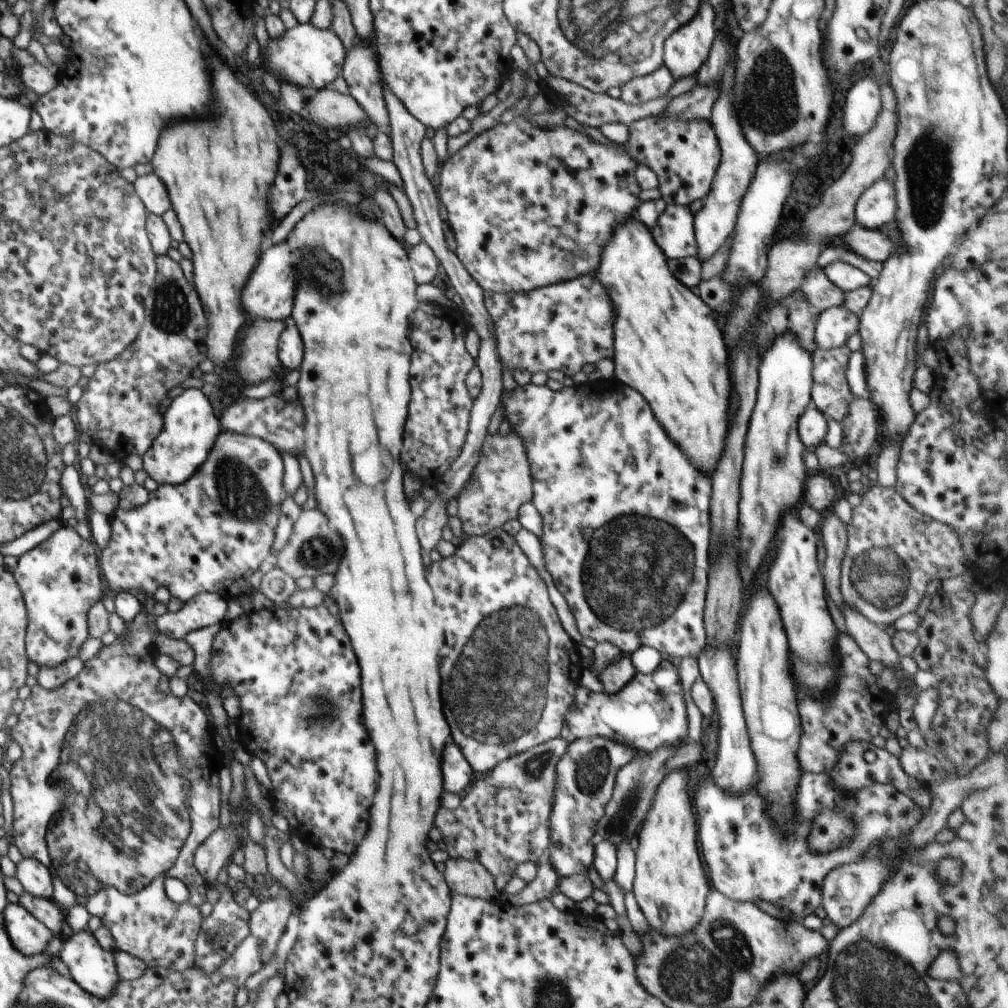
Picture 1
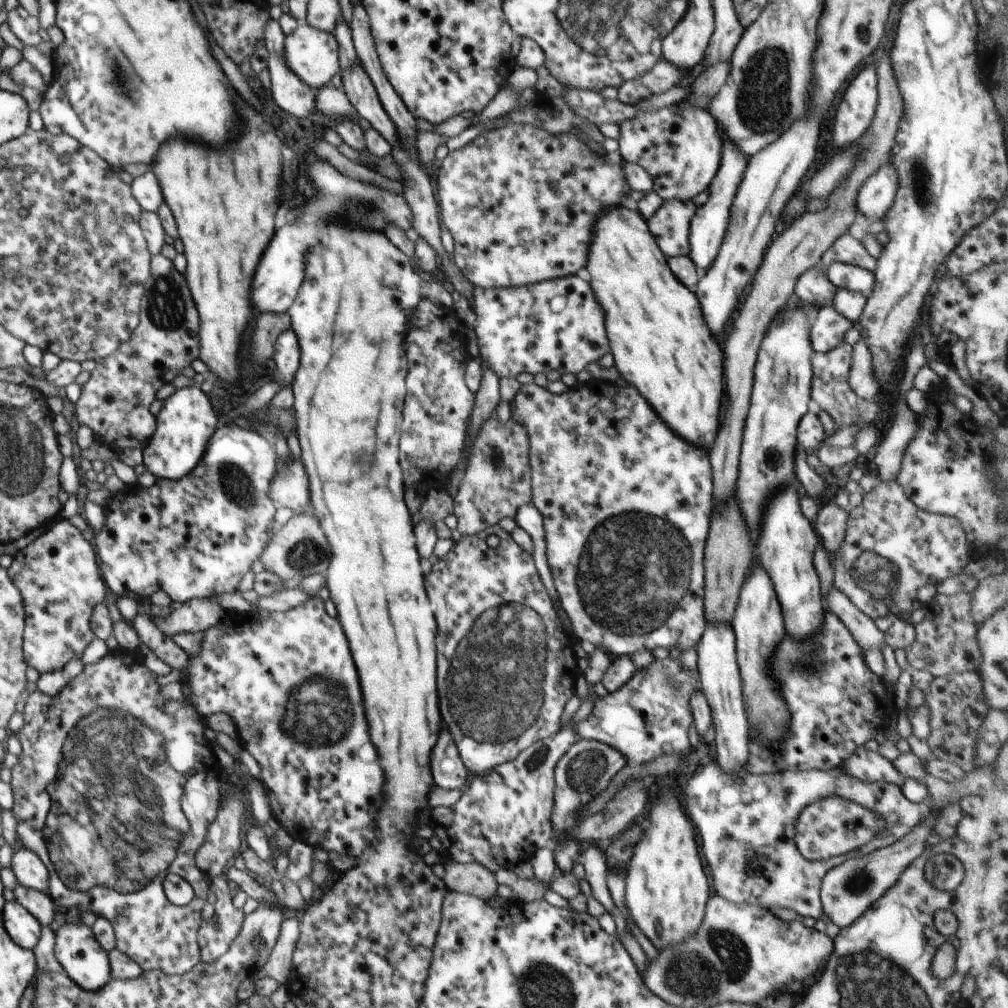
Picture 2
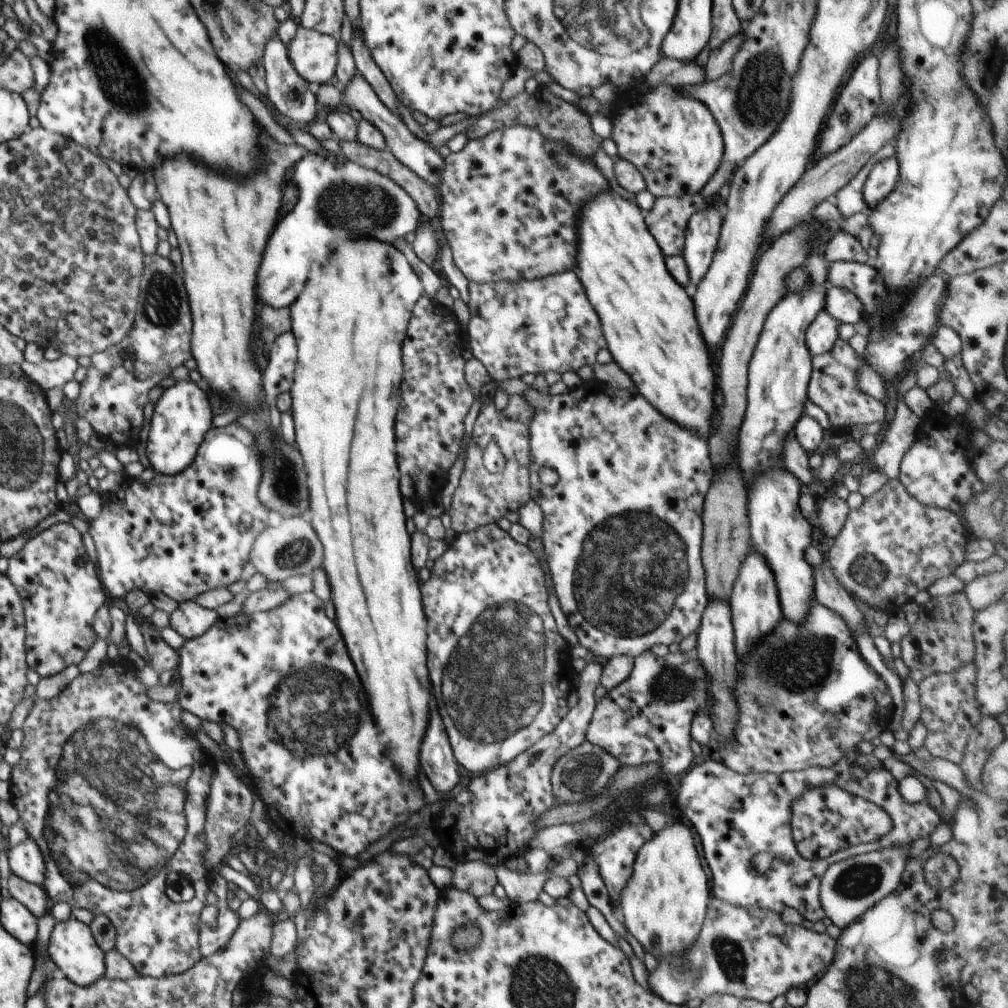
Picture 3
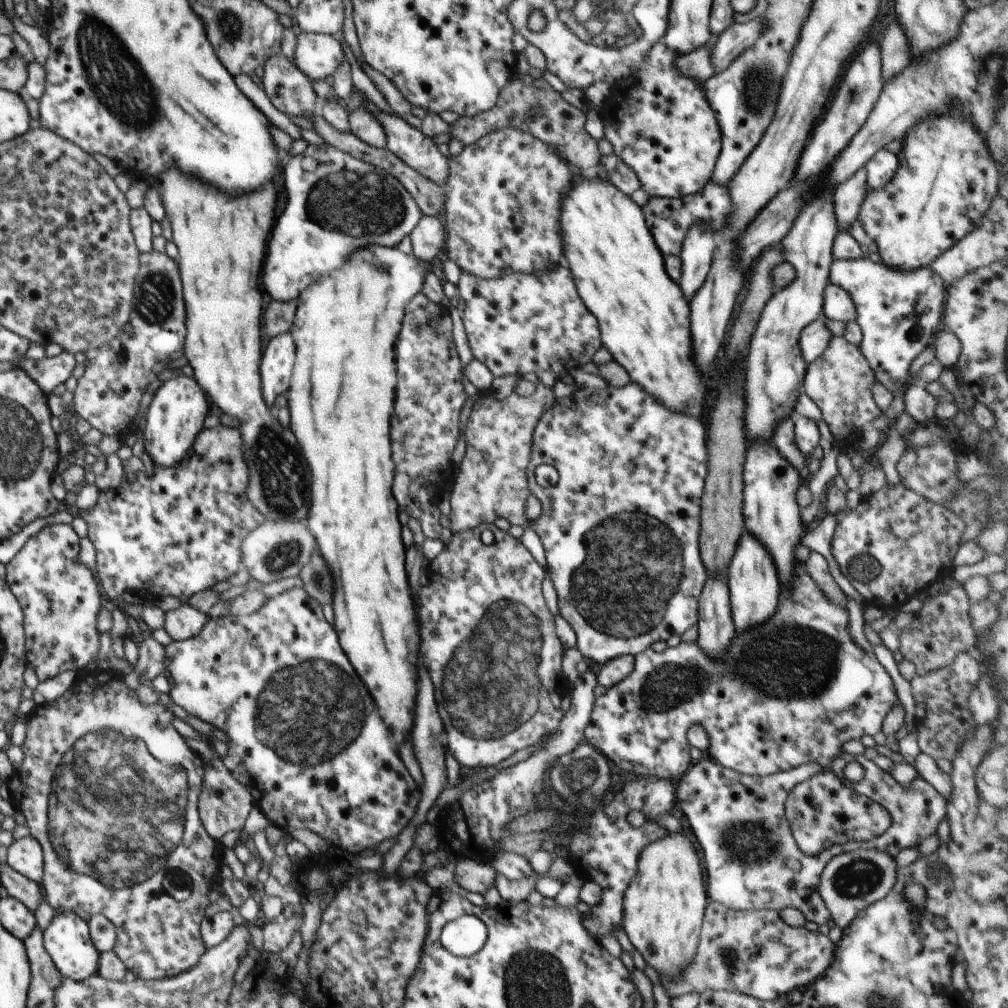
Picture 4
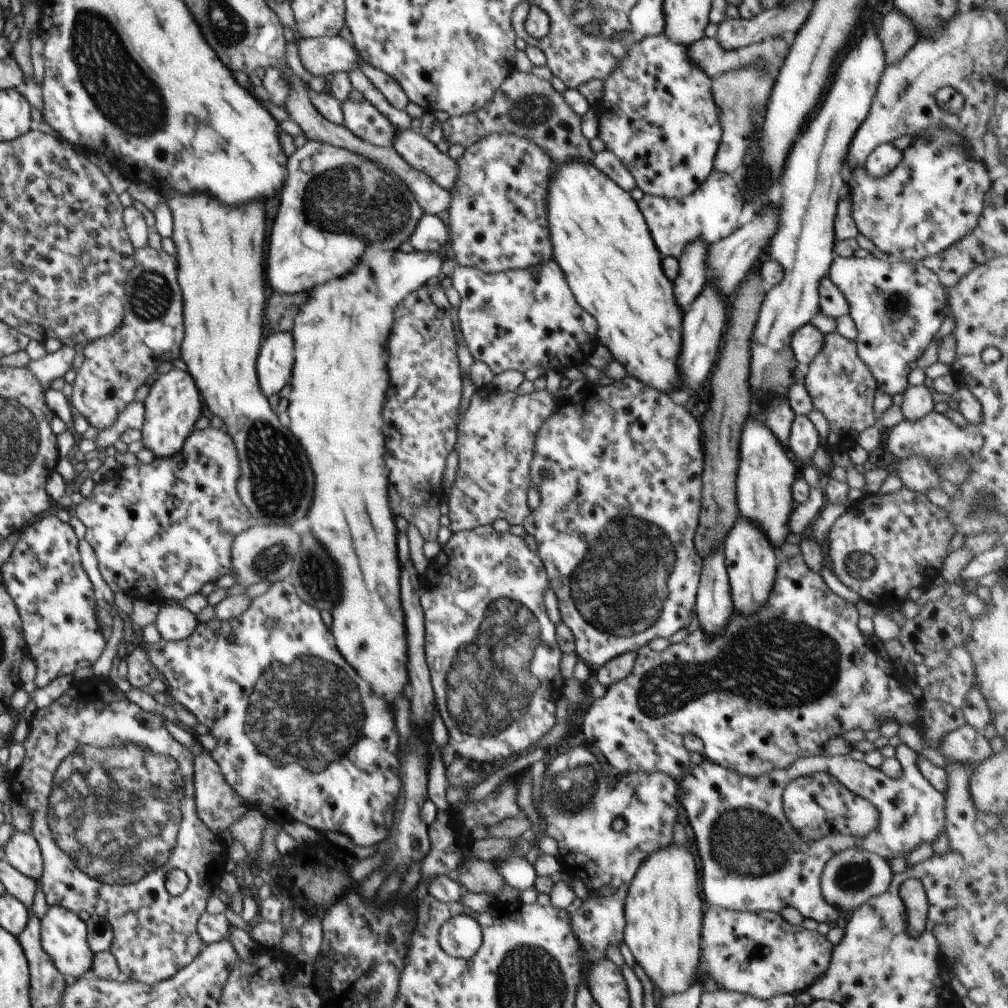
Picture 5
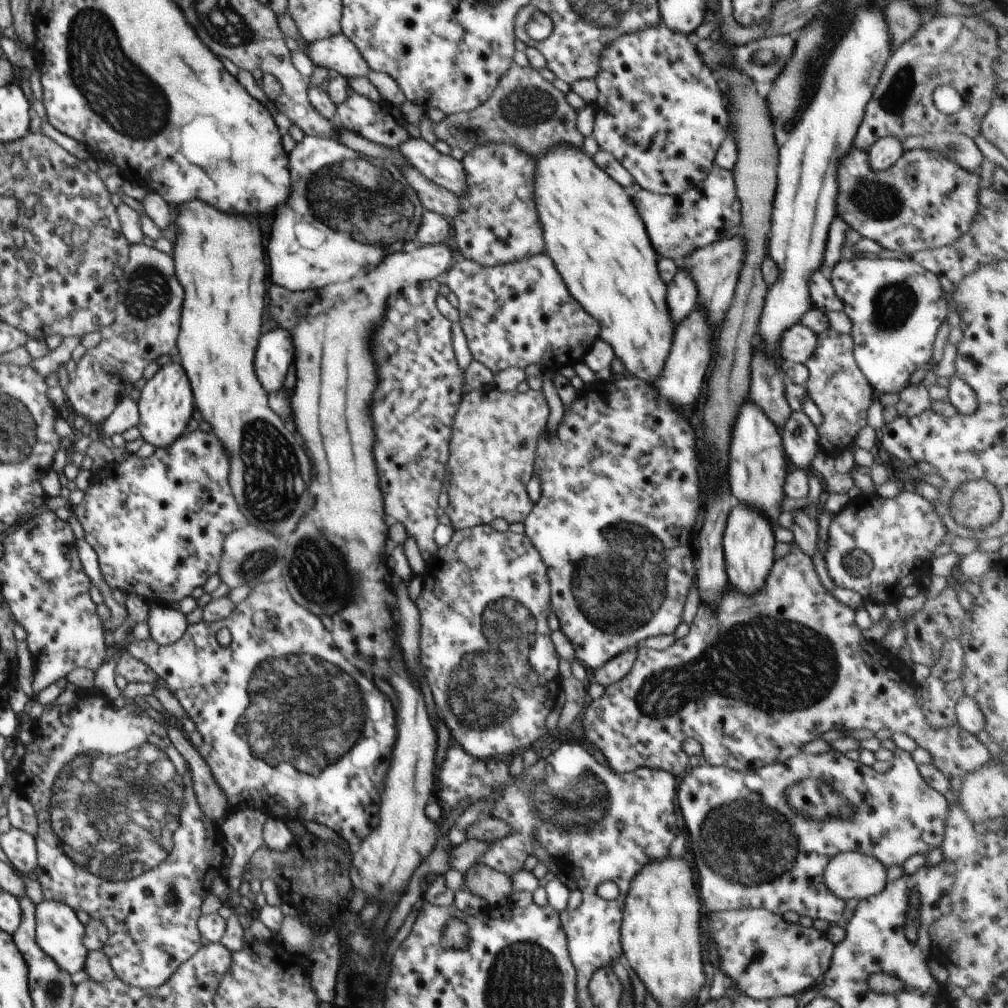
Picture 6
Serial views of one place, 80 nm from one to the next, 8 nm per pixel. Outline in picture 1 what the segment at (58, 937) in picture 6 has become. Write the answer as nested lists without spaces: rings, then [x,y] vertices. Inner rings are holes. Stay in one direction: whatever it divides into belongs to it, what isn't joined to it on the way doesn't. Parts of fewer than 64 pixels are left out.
[[[89,930],[80,931],[77,934],[67,932],[61,937],[63,940],[59,959],[67,964],[72,979],[74,979],[86,992],[101,999],[109,999],[120,982],[116,968],[114,952],[104,950],[96,937]]]

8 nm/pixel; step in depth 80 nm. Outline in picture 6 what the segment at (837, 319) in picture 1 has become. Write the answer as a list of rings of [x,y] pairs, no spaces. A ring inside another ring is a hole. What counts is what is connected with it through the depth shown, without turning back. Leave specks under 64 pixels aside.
[[[798,324],[785,330],[780,341],[781,360],[785,367],[805,362],[813,355],[817,347],[817,334],[807,326]]]

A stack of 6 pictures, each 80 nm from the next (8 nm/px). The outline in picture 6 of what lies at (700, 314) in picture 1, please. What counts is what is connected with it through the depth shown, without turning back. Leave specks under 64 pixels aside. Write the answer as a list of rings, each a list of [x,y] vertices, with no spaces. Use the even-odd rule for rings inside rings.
[[[559,145],[535,161],[535,201],[543,226],[545,254],[554,261],[570,294],[600,322],[598,338],[612,347],[616,357],[624,362],[627,374],[630,370],[635,377],[652,384],[662,374],[670,354],[674,322],[666,306],[666,284],[658,276],[658,258],[638,209],[624,187],[596,166],[584,151]]]

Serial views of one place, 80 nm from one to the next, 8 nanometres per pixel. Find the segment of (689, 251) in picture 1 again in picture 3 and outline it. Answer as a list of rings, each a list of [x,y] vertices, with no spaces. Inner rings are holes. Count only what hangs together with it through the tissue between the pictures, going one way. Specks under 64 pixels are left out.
[[[699,193],[683,197],[657,198],[652,210],[644,212],[646,226],[662,248],[664,256],[682,254],[689,218],[711,205],[716,198],[706,199]]]

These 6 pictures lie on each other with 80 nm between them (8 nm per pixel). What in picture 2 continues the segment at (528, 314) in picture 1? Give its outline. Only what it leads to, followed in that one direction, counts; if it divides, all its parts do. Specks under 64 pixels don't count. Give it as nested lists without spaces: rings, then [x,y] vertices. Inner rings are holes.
[[[576,275],[507,289],[475,286],[471,308],[476,314],[474,330],[478,338],[479,358],[482,358],[482,362],[486,361],[500,379],[515,377],[520,373],[547,373],[552,369],[560,374],[570,372],[576,375],[590,362],[599,362],[610,351],[605,312],[596,300],[592,286]]]

